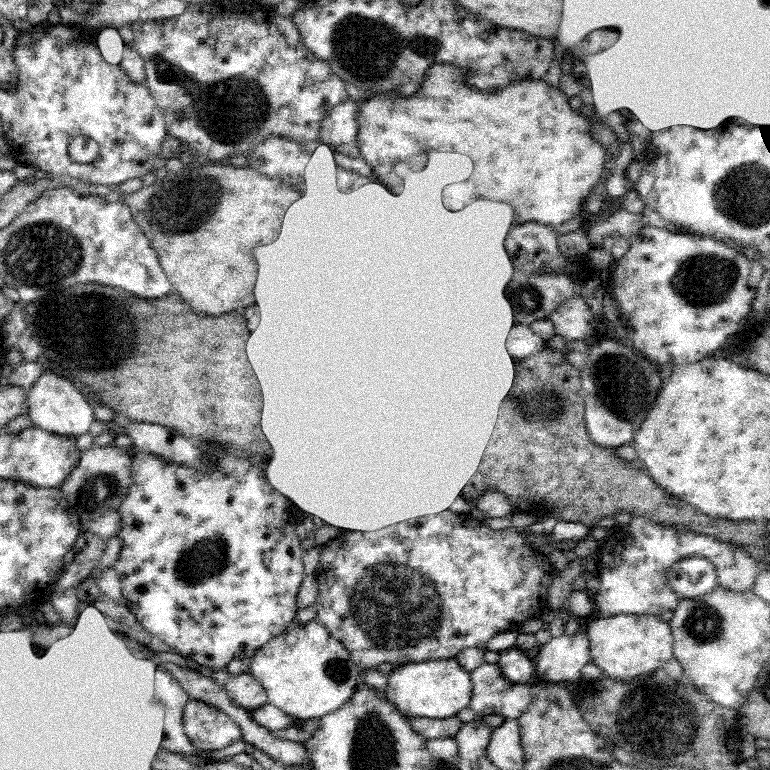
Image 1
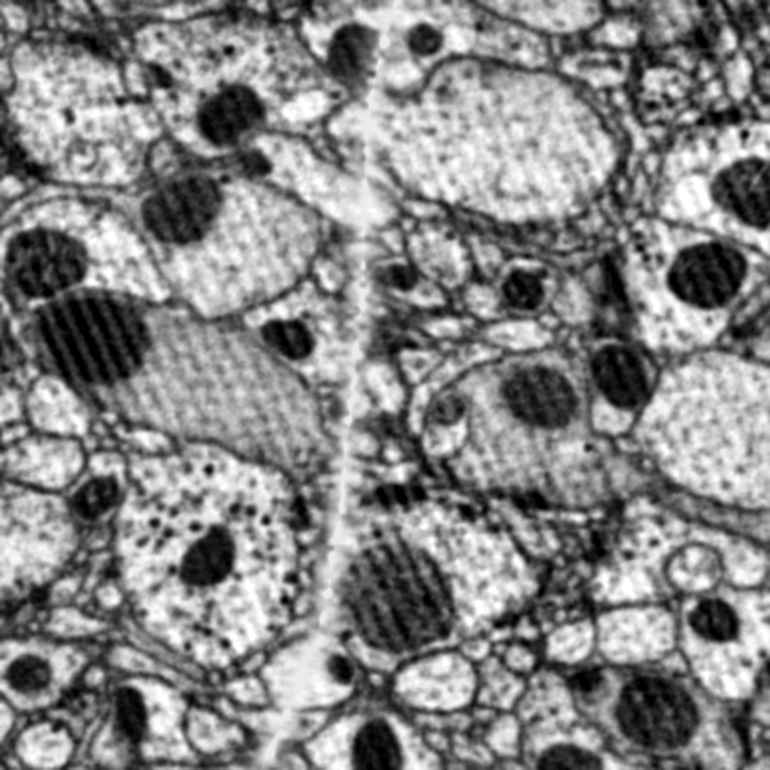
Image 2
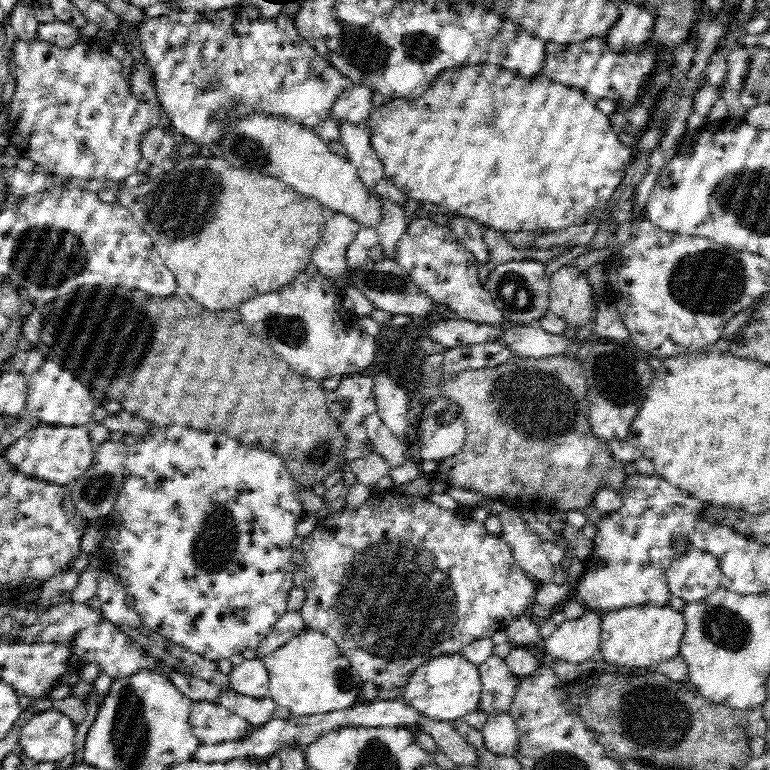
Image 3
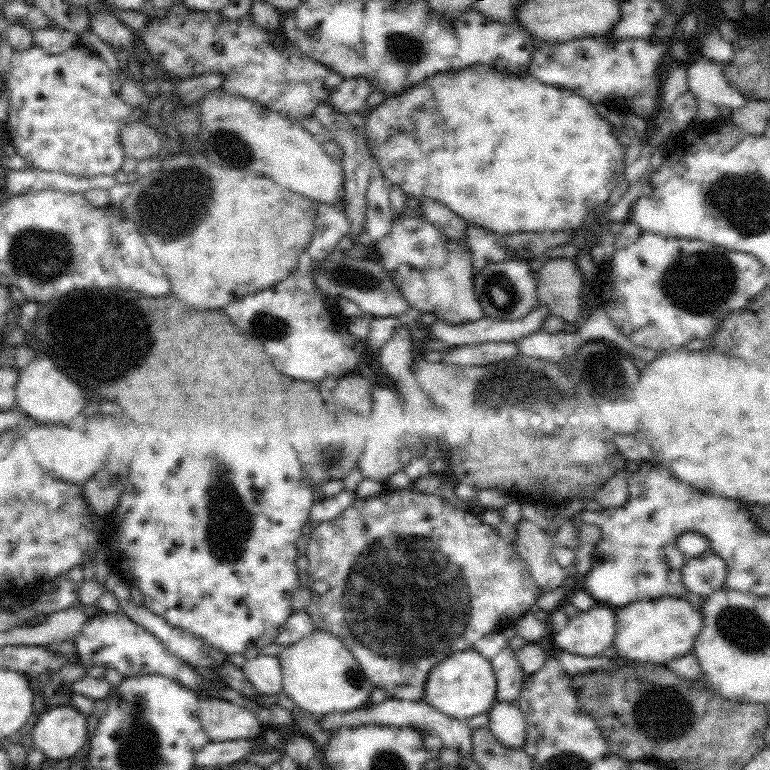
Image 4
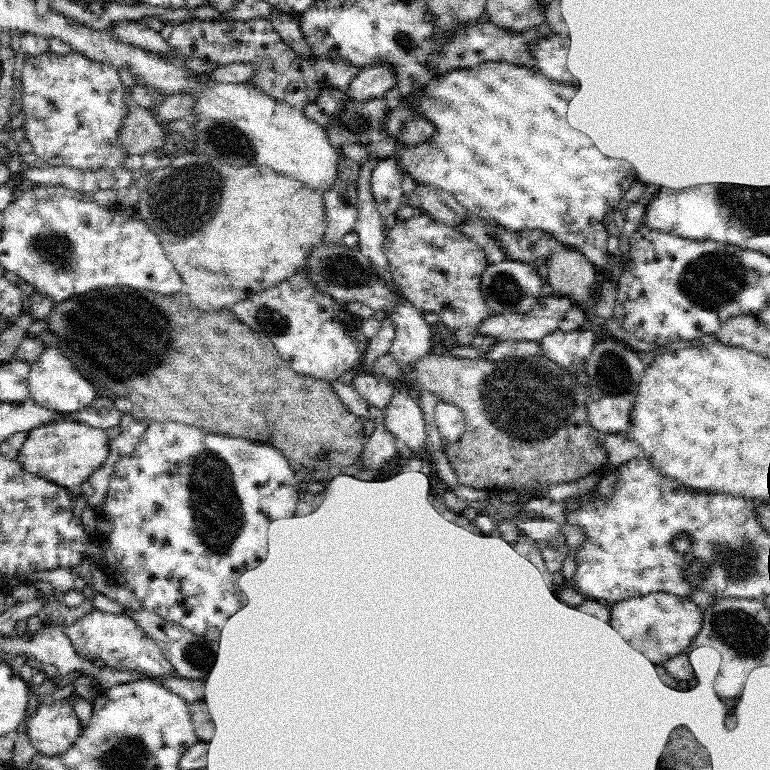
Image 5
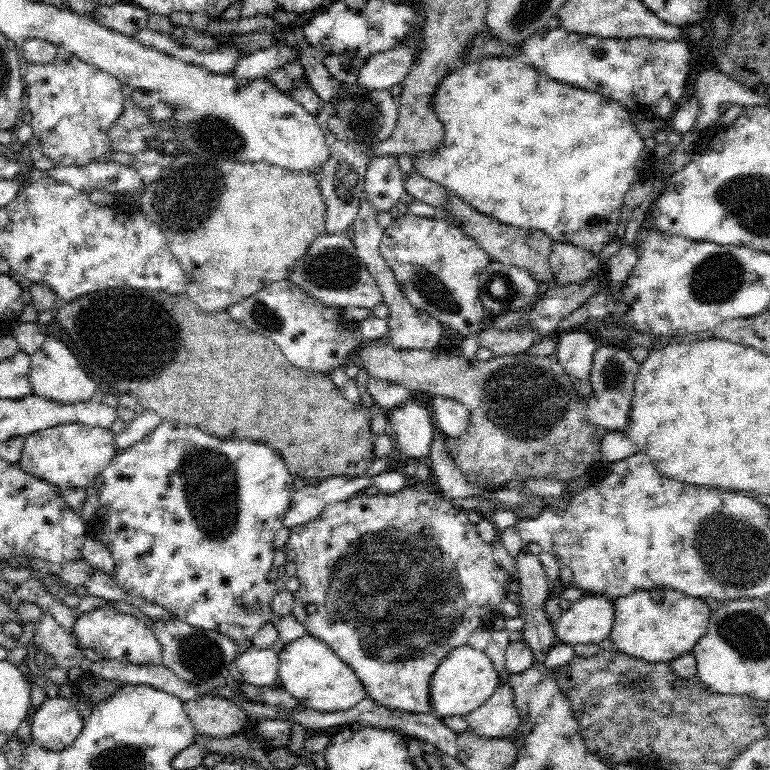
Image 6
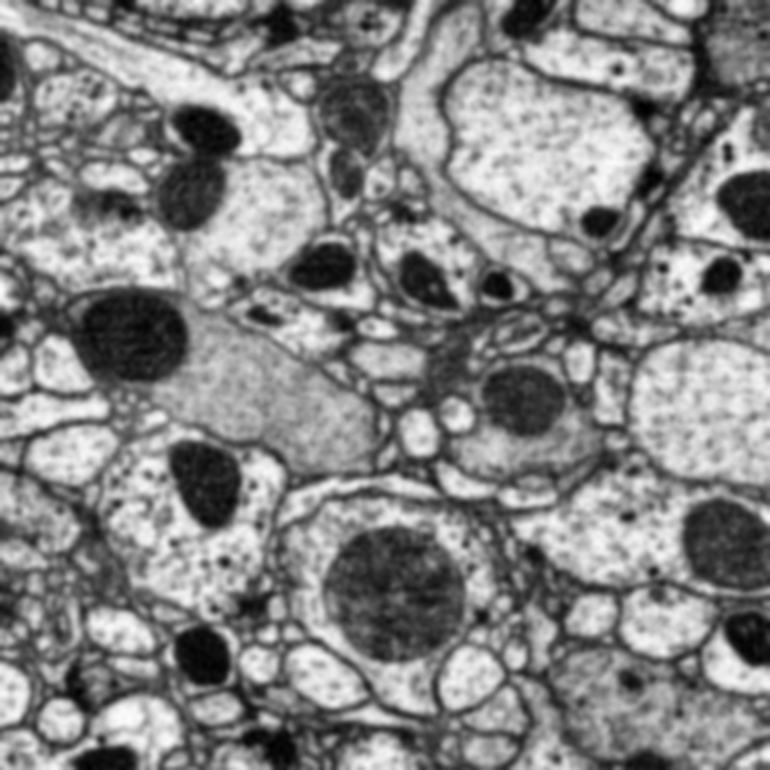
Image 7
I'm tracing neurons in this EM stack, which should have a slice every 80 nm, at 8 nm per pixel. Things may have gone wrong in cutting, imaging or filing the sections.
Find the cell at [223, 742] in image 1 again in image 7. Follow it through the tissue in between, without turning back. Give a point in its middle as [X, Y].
[222, 709]

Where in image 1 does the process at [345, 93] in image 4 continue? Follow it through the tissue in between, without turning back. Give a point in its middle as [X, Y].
[339, 128]

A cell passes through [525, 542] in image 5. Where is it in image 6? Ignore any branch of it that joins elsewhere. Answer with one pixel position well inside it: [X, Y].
[532, 585]

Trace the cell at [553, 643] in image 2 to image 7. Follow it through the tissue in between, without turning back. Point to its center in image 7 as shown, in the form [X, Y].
[592, 616]

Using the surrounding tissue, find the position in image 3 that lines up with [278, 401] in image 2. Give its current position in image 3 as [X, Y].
[279, 395]

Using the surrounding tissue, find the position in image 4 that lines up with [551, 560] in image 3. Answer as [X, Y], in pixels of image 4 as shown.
[561, 559]

